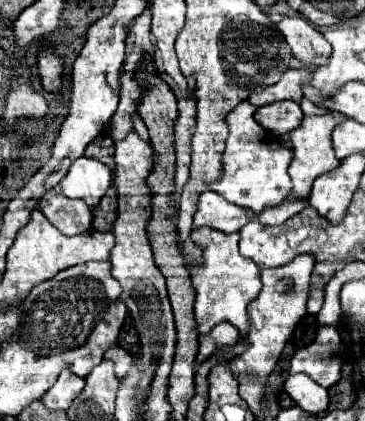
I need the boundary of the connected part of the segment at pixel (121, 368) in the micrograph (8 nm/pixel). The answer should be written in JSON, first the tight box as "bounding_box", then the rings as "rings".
{"bounding_box":[105,346,131,378],"rings":[[[121,346],[113,348],[113,350],[105,352],[105,358],[111,358],[111,360],[115,362],[115,372],[117,372],[119,378],[123,378],[123,376],[129,372],[129,366],[131,366],[131,354],[129,354],[125,348],[121,348]]]}

